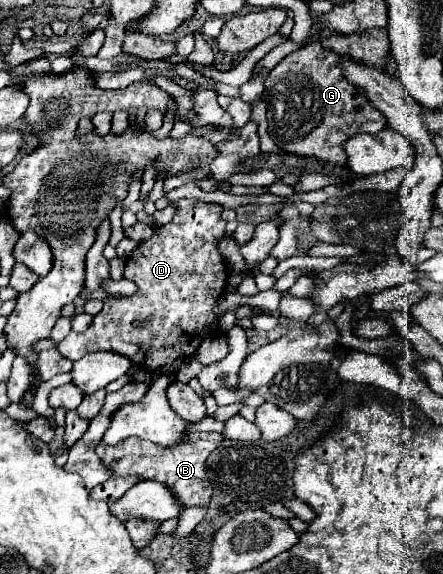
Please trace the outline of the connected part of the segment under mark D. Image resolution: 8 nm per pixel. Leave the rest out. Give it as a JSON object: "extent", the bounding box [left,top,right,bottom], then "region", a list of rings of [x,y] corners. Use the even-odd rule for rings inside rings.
{"extent":[58,198,228,372],"region":[[[188,198],[174,200],[172,204],[176,208],[174,218],[166,226],[156,228],[152,238],[140,242],[136,250],[130,254],[130,258],[126,260],[124,278],[132,280],[138,290],[132,296],[118,296],[118,298],[106,296],[104,308],[94,316],[90,328],[82,334],[68,334],[58,344],[58,350],[66,358],[78,360],[80,356],[90,352],[116,352],[126,356],[132,364],[138,364],[150,372],[158,372],[170,368],[176,358],[192,358],[198,346],[206,338],[218,336],[216,330],[220,328],[222,316],[216,312],[216,306],[226,290],[226,280],[228,280],[228,268],[224,264],[222,254],[218,252],[218,242],[224,238],[224,228],[226,228],[226,222],[220,218],[222,206],[214,202],[188,200]],[[136,320],[146,322],[146,326],[136,328],[132,324]]]}

